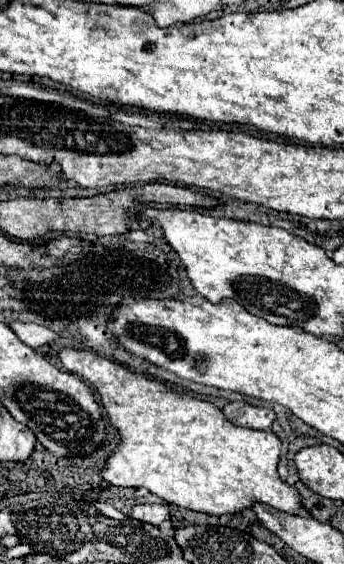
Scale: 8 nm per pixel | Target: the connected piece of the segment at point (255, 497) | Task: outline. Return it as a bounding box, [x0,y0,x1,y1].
[58,348,302,516]

